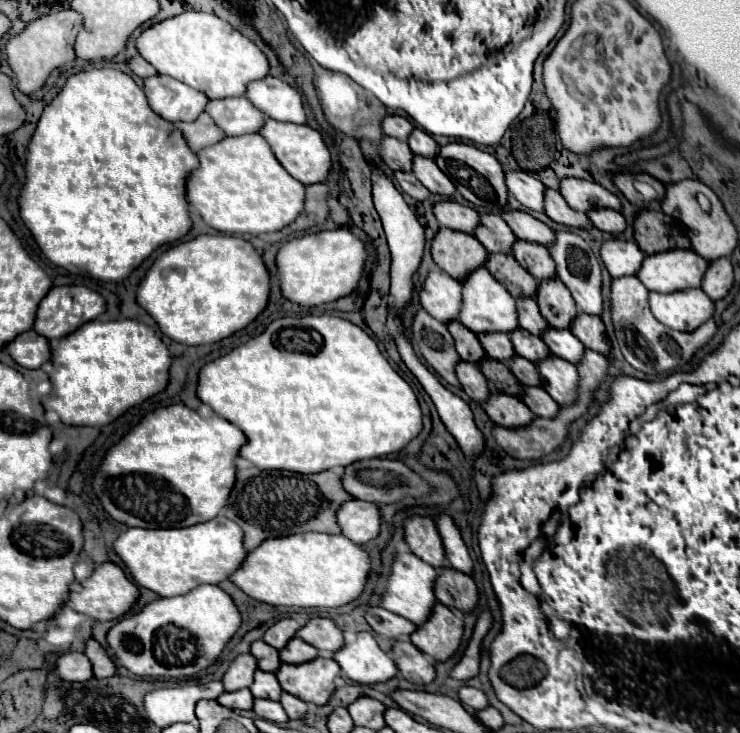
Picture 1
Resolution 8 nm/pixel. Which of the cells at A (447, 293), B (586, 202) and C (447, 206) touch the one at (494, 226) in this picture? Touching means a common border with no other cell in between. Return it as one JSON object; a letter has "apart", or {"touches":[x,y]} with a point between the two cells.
{"A":"apart","B":"apart","C":{"touches":[477,224]}}

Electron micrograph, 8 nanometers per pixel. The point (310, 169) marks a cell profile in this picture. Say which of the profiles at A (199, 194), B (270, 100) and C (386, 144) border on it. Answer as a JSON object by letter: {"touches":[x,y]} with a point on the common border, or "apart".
{"A":{"touches":[277,160]},"B":{"touches":[285,121]},"C":"apart"}

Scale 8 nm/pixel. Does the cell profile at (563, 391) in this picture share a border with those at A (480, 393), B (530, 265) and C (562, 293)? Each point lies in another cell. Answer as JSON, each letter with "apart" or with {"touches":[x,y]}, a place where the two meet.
{"A":"apart","B":"apart","C":"apart"}

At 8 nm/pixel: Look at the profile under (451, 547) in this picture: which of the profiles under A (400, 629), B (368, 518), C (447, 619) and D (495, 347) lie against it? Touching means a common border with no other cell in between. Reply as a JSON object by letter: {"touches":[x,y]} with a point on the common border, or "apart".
{"A":"apart","B":"apart","C":"apart","D":"apart"}

